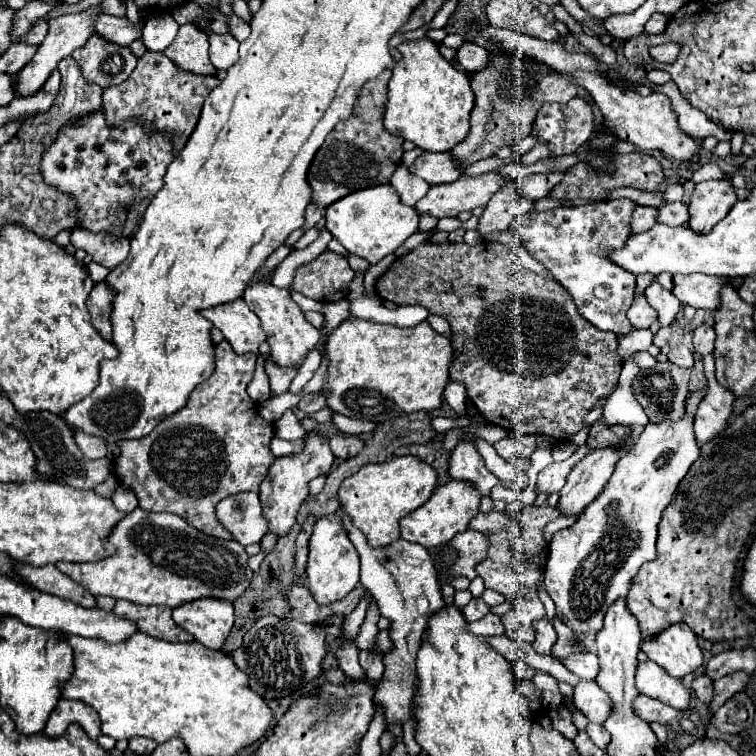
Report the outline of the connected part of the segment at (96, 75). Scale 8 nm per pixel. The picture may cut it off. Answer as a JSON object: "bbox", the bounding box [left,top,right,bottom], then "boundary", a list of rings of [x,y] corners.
{"bbox":[71,36,137,88],"boundary":[[[91,36],[87,44],[77,48],[71,56],[79,64],[83,78],[101,88],[121,84],[137,66],[137,58],[127,46],[109,44],[99,36]]]}

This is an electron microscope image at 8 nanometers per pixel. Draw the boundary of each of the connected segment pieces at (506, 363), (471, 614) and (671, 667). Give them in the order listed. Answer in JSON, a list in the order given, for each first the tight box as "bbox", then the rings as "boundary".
[{"bbox":[375,242,623,438],"boundary":[[[465,242],[419,244],[391,264],[375,282],[375,290],[383,300],[399,306],[421,304],[451,324],[451,346],[455,350],[449,368],[451,380],[463,382],[479,414],[505,430],[551,438],[561,432],[575,434],[583,428],[583,416],[593,404],[601,396],[611,394],[617,384],[623,366],[615,352],[617,336],[593,328],[593,324],[579,314],[573,296],[569,296],[561,284],[525,270],[525,262],[509,246],[497,242],[481,242],[477,246]]]},{"bbox":[461,598,489,622],"boundary":[[[473,598],[467,606],[461,608],[461,612],[463,612],[463,616],[465,616],[467,622],[473,622],[473,620],[483,618],[489,612],[489,606],[481,598]]]},{"bbox":[641,622,703,678],"boundary":[[[685,622],[671,624],[663,632],[649,636],[641,642],[641,650],[675,678],[683,678],[703,662],[697,634]]]}]

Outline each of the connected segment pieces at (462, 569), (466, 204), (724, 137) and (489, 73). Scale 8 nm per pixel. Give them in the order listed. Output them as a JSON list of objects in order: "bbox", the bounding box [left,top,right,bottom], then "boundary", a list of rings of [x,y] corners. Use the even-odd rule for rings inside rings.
[{"bbox":[435,530,489,598],"boundary":[[[465,530],[461,534],[457,534],[453,538],[453,548],[459,552],[457,560],[453,564],[445,564],[441,560],[435,560],[435,566],[439,572],[447,572],[447,576],[439,578],[441,586],[441,594],[445,598],[453,598],[455,590],[451,586],[447,586],[447,578],[453,576],[467,576],[469,580],[473,580],[477,576],[475,568],[477,564],[481,564],[487,556],[489,550],[489,538],[487,534],[481,534],[477,530]]]},{"bbox":[415,174,507,218],"boundary":[[[481,174],[481,176],[461,176],[455,182],[435,184],[429,192],[415,204],[419,214],[429,214],[433,218],[457,216],[463,210],[473,210],[489,202],[489,198],[505,184],[507,180],[497,174]]]},{"bbox":[653,82,733,142],"boundary":[[[667,82],[663,86],[653,86],[655,90],[661,90],[669,96],[671,100],[671,106],[677,114],[677,120],[679,120],[679,126],[685,134],[691,134],[693,138],[707,138],[707,136],[715,136],[719,142],[729,142],[733,132],[717,126],[713,120],[709,120],[699,108],[691,106],[689,100],[685,100],[679,92],[679,88],[675,86],[675,82]]]},{"bbox":[449,52,577,172],"boundary":[[[501,52],[491,54],[491,66],[473,76],[471,88],[475,92],[475,108],[471,110],[475,124],[471,126],[469,136],[453,150],[449,150],[453,160],[457,160],[461,172],[465,172],[467,166],[477,160],[495,156],[499,146],[529,136],[541,104],[567,102],[577,94],[575,84],[549,66],[537,64],[535,60],[525,60],[525,56],[505,56]]]}]

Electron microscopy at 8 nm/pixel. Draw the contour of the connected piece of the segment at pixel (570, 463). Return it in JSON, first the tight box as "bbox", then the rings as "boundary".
{"bbox":[535,446,589,496],"boundary":[[[581,446],[581,448],[577,448],[577,450],[573,452],[571,458],[567,458],[567,460],[563,460],[563,462],[553,462],[553,464],[549,464],[547,468],[543,468],[543,470],[539,472],[539,476],[537,476],[535,492],[537,492],[537,494],[539,494],[539,492],[545,492],[547,496],[553,494],[553,492],[559,492],[559,490],[565,486],[567,474],[573,470],[573,466],[575,466],[587,452],[589,452],[589,448]]]}

